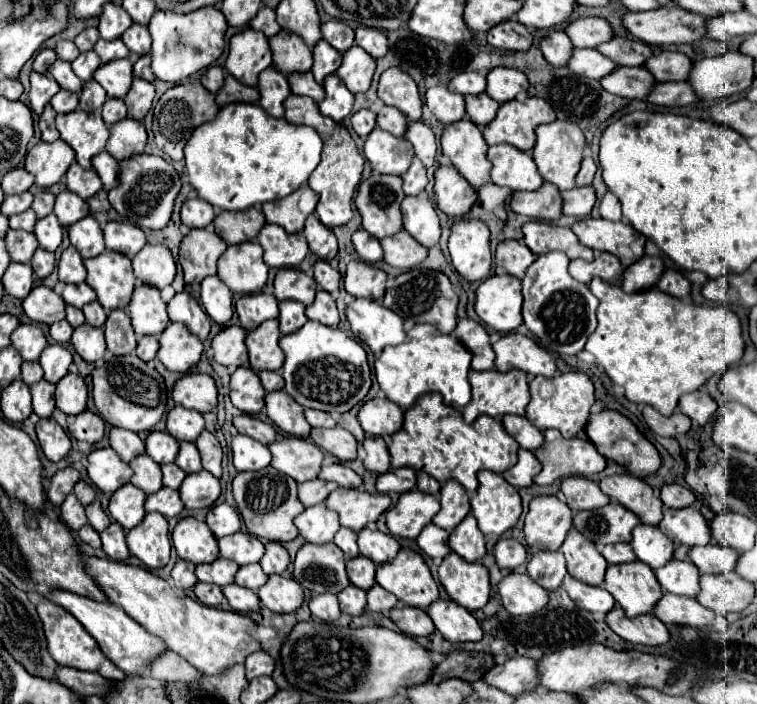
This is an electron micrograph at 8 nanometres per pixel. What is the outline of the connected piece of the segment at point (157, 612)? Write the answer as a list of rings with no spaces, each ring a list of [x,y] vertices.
[[[86,557],[86,565],[88,573],[110,597],[110,603],[120,605],[134,621],[146,627],[152,635],[160,635],[170,651],[182,655],[204,675],[224,673],[224,669],[236,663],[244,663],[250,653],[262,649],[262,645],[250,635],[250,629],[256,623],[248,615],[202,605],[190,599],[188,595],[178,593],[162,577],[152,575],[144,567],[134,567],[128,563],[98,557]]]

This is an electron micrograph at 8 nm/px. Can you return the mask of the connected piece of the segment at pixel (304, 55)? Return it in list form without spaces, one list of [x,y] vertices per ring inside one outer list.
[[[280,31],[280,35],[274,35],[270,39],[270,51],[272,67],[276,67],[276,71],[280,71],[282,75],[304,73],[312,67],[312,51],[294,33]]]

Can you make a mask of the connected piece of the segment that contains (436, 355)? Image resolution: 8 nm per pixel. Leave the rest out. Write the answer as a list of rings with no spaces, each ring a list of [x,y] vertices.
[[[414,325],[404,343],[384,347],[374,363],[374,371],[384,395],[402,409],[412,407],[412,403],[426,393],[440,393],[446,405],[462,409],[470,401],[470,359],[470,351],[456,341],[454,335],[444,335],[432,325]]]

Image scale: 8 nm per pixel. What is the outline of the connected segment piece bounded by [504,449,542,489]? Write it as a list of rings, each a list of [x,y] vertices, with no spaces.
[[[520,449],[518,451],[518,463],[504,473],[504,479],[514,487],[530,487],[534,483],[534,477],[542,471],[540,461],[534,457],[532,451]]]

